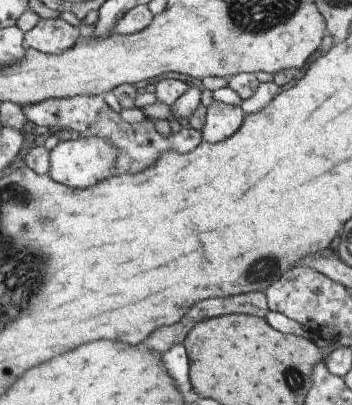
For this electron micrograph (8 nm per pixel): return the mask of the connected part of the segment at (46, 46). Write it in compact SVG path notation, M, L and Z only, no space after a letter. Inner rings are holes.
M61 18L41 19L28 33L26 46L42 53L61 54L76 44L80 37L78 26L72 26Z

